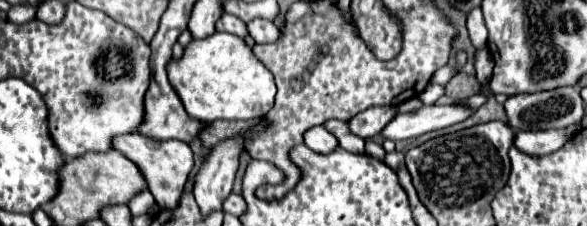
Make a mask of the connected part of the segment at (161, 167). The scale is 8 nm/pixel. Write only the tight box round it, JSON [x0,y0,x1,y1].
[114,133,194,209]

